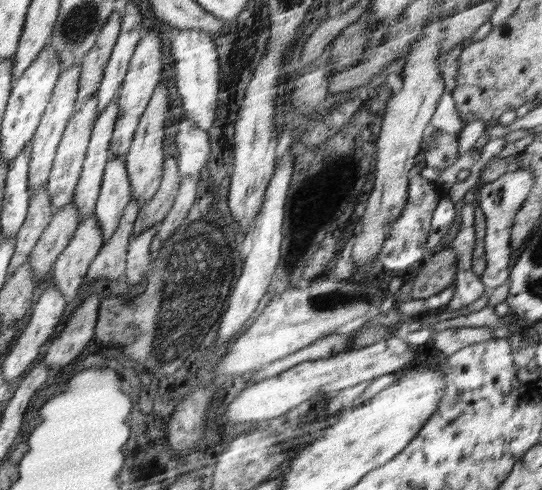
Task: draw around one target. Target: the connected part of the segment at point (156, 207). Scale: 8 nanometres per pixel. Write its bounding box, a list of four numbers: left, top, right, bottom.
[131,156,181,238]

